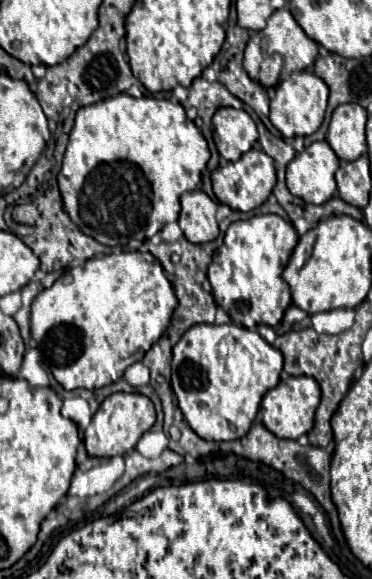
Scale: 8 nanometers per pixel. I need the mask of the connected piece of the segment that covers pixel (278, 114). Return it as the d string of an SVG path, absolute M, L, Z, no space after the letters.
M308 70L294 72L276 86L276 96L270 102L270 122L274 124L276 130L280 130L284 138L308 136L320 128L326 112L326 102L328 102L328 88L316 74Z

